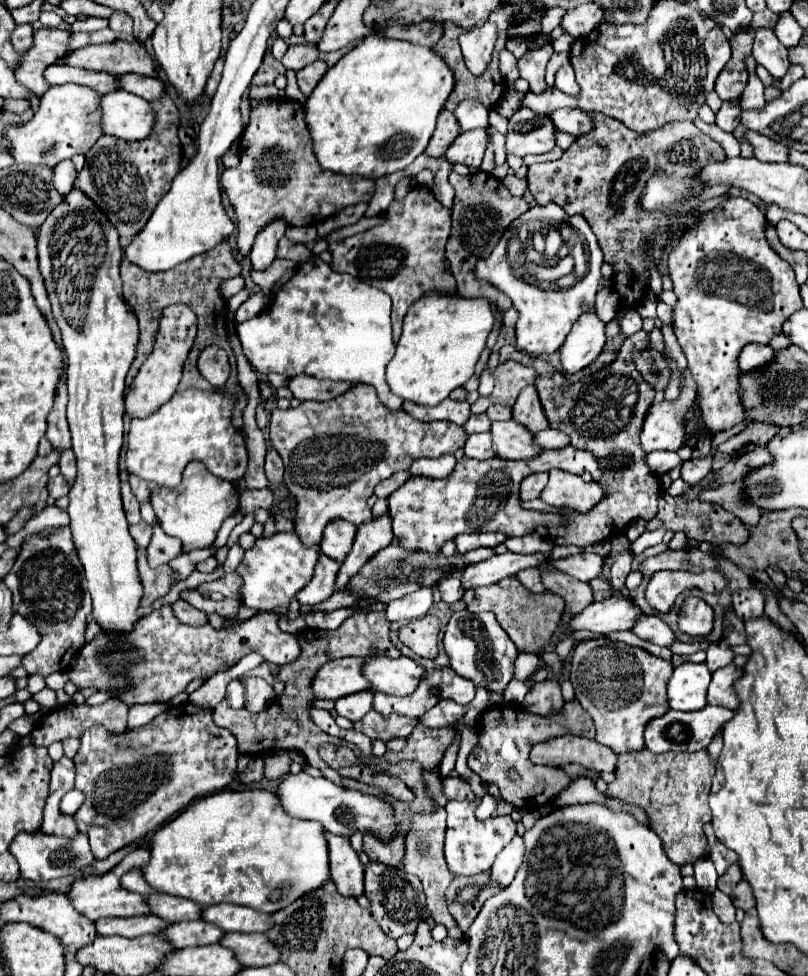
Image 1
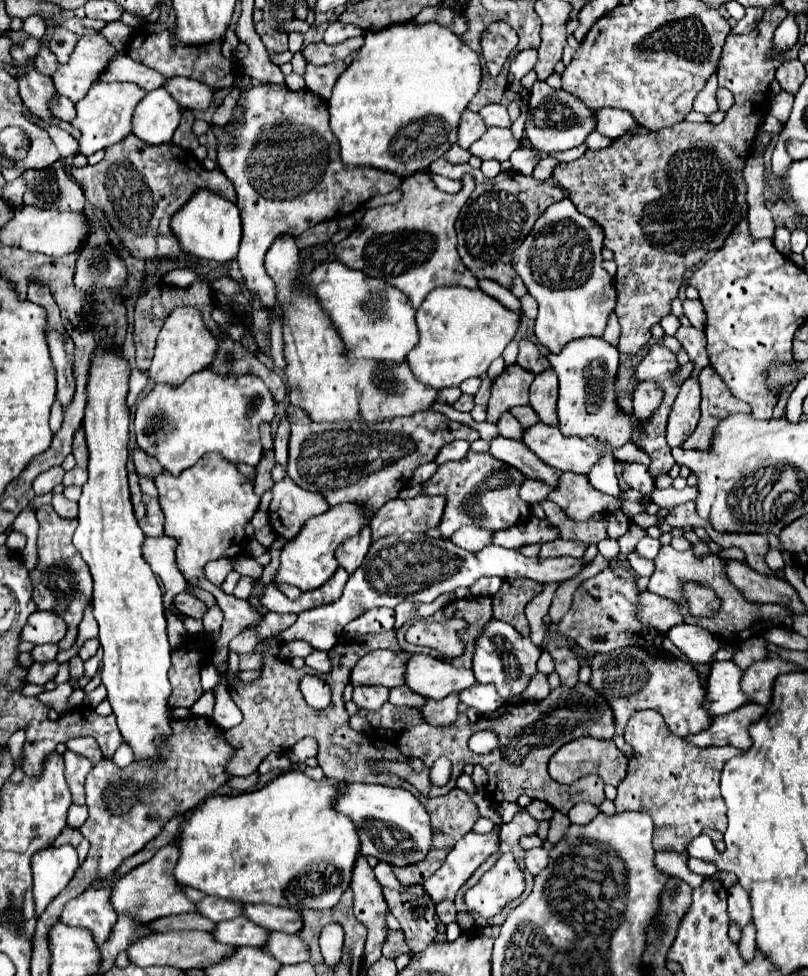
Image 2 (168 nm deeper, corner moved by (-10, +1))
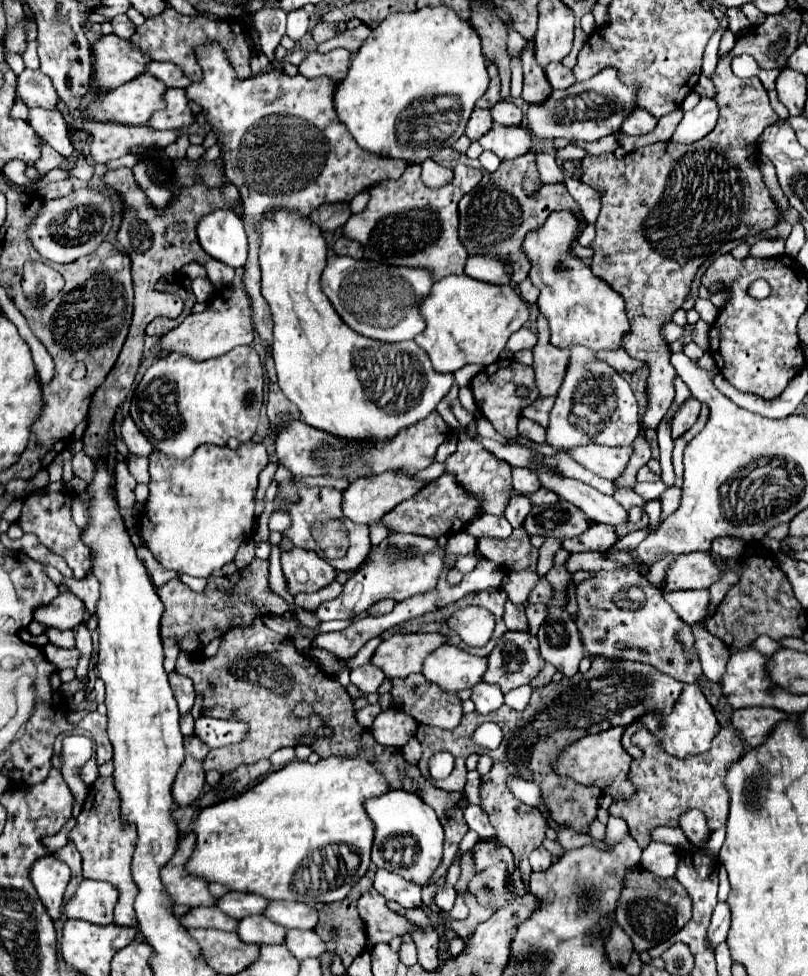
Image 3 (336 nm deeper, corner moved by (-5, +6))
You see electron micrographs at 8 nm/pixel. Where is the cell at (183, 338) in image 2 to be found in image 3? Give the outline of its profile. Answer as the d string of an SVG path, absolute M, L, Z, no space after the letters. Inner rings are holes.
M225 287L209 299L209 307L203 313L187 315L183 323L179 323L175 329L161 335L159 349L161 349L161 355L179 353L195 361L205 361L205 359L225 355L233 347L251 345L253 335L255 335L255 329L251 323L251 301L247 293L237 287Z

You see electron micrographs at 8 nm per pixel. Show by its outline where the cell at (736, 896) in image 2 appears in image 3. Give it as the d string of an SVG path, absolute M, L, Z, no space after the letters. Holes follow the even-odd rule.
M717 903L707 933L711 947L717 947L721 941L725 941L729 927L731 927L731 909L727 907L727 903Z

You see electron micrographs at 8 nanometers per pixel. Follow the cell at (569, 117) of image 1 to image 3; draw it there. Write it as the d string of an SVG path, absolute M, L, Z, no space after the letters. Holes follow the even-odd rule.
M637 107L637 109L631 111L631 115L627 115L627 119L623 121L621 131L625 135L645 135L645 133L653 131L655 125L657 125L657 119L651 113Z

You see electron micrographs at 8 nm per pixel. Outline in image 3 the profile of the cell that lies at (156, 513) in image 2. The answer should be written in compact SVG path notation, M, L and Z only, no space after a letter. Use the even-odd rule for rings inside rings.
M129 457L129 471L131 471L131 475L137 479L137 483L143 483L143 485L147 485L149 483L149 469L147 469L147 459L137 459L137 457Z

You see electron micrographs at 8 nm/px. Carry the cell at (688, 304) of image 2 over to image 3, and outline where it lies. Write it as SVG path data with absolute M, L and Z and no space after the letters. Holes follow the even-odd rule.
M695 299L695 307L693 307L697 313L699 313L699 317L703 319L703 321L707 321L709 325L715 321L715 317L717 317L717 307L709 301L709 299Z

